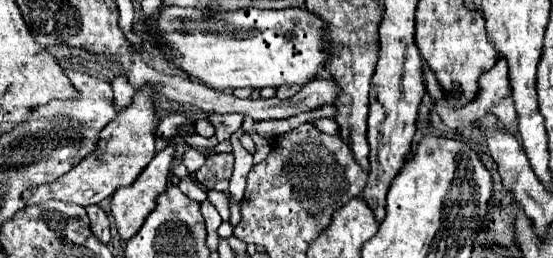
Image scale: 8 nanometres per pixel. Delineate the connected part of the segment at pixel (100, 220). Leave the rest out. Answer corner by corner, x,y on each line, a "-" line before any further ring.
89,206
85,208
87,210
87,216
91,220
91,230
93,234
101,240
101,242
109,242
111,234
109,234
109,216
105,214
105,210
101,206

